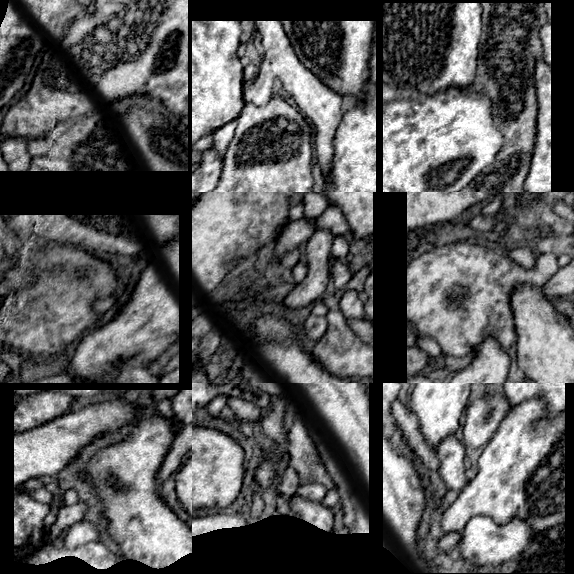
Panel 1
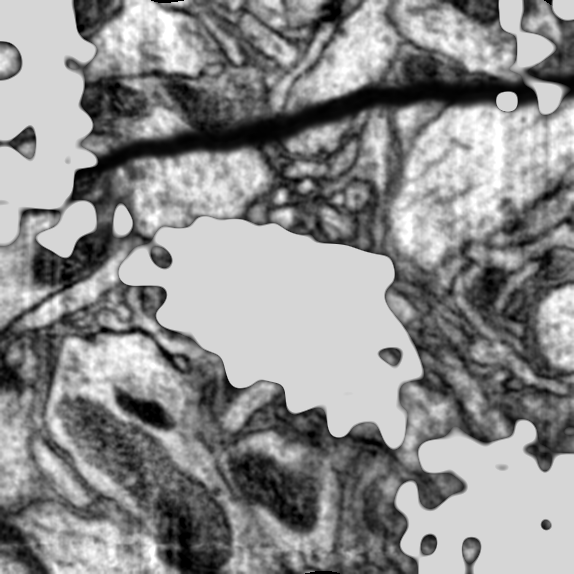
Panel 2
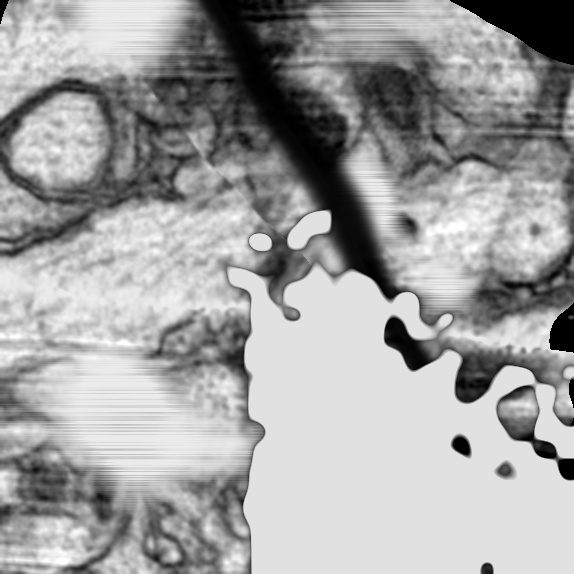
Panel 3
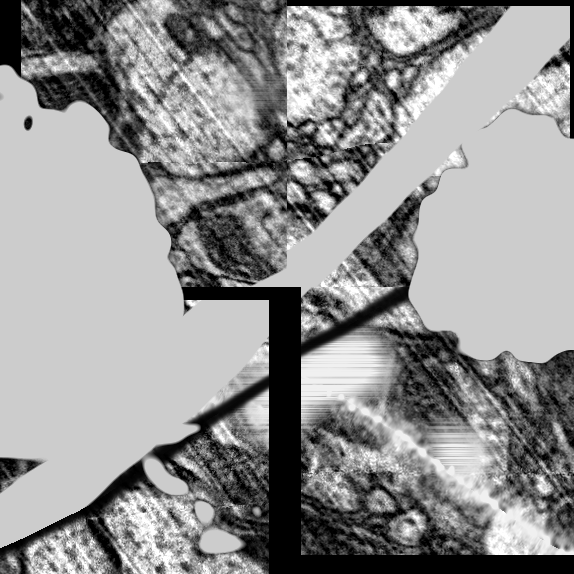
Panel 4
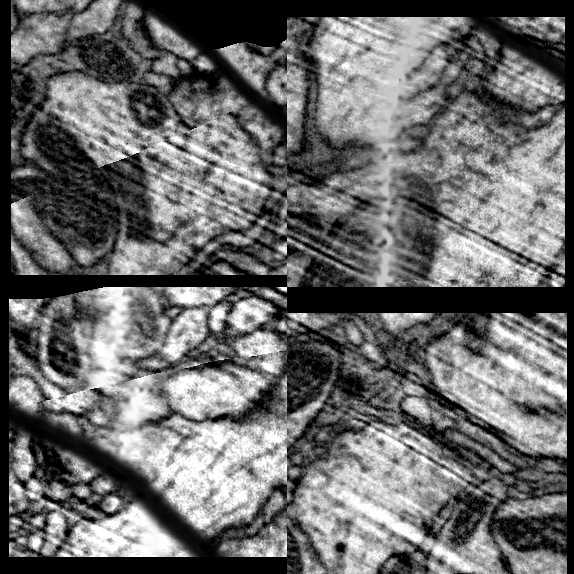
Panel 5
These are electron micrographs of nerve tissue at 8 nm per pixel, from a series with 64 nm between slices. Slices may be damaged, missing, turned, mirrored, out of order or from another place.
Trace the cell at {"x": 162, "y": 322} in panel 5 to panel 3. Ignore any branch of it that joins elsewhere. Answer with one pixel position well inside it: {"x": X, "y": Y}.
{"x": 51, "y": 479}

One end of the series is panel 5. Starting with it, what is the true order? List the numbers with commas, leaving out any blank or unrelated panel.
5, 3, 4, 1, 2

